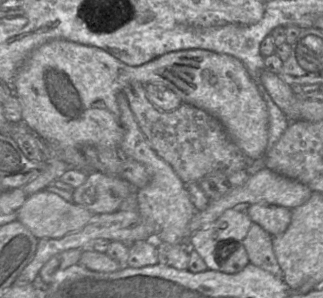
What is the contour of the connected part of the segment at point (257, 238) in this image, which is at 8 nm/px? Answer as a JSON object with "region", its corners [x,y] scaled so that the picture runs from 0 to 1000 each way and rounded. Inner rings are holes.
{"region":[[[783,748],[746,819],[759,829],[777,886],[876,936],[876,909],[848,852],[842,799],[808,758]]]}

